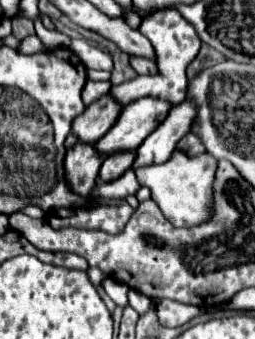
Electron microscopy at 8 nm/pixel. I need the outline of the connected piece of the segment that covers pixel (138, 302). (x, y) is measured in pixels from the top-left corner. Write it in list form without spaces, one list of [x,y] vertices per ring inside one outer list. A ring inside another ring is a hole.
[[[130,289],[130,293],[128,293],[128,301],[134,301],[134,305],[130,305],[130,307],[136,309],[138,315],[144,315],[144,313],[152,307],[152,299],[148,299],[146,295],[138,293],[136,289]]]

